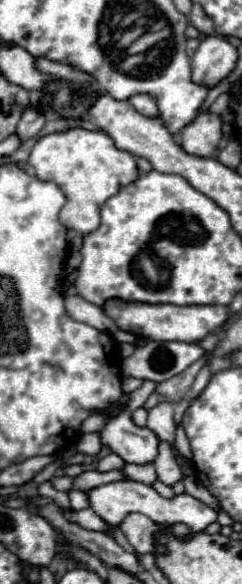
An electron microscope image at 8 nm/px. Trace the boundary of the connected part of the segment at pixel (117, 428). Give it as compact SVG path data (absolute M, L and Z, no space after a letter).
M126 407L106 423L106 427L100 431L102 443L118 453L126 463L154 463L158 457L160 439L148 427L138 427L130 419L130 411L132 409Z

